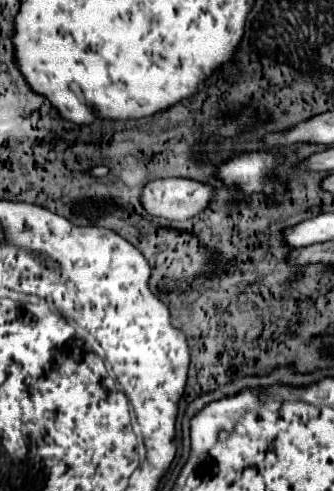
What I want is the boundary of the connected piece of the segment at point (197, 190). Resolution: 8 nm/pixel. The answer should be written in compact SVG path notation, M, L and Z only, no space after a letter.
M159 178L159 180L151 180L149 184L145 184L139 202L143 206L143 210L151 216L157 218L165 218L165 220L191 220L197 214L201 214L205 208L209 208L211 198L213 198L213 188L211 184L199 182L199 180L191 180L191 178Z

